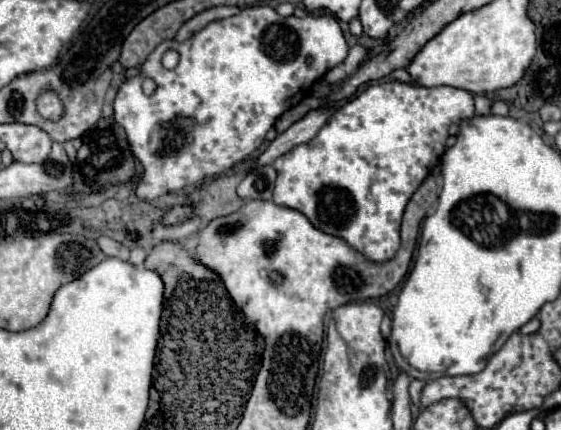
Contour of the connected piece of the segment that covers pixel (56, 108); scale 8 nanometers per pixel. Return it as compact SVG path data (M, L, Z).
M43 91L37 99L37 111L41 117L49 121L57 121L63 117L63 101L55 91Z

